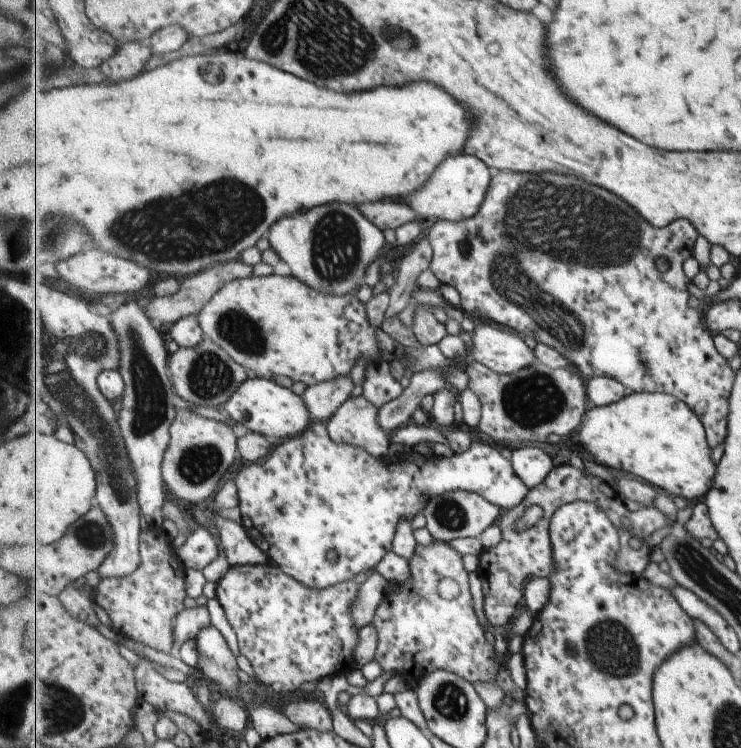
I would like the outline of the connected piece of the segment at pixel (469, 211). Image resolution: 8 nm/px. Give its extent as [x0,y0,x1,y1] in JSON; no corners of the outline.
[401,156,494,222]

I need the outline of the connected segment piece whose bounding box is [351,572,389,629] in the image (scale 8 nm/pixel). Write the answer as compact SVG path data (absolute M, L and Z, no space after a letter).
M375 572L361 584L360 594L357 594L355 603L351 604L351 614L357 628L365 628L373 623L372 614L375 614L380 601L386 596L389 581Z

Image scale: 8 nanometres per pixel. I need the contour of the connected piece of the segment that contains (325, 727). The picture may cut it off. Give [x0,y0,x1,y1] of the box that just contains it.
[283,700,333,732]

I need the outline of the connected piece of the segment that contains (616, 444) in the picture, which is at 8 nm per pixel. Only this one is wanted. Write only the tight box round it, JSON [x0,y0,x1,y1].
[578,393,717,502]

